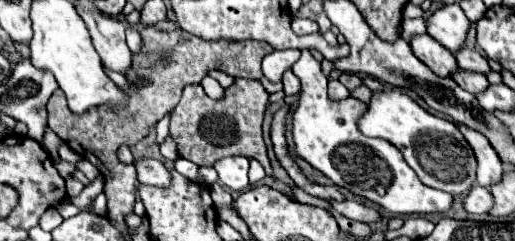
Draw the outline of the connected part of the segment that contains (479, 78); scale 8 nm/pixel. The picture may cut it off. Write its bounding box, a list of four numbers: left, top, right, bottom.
[452,68,488,94]

